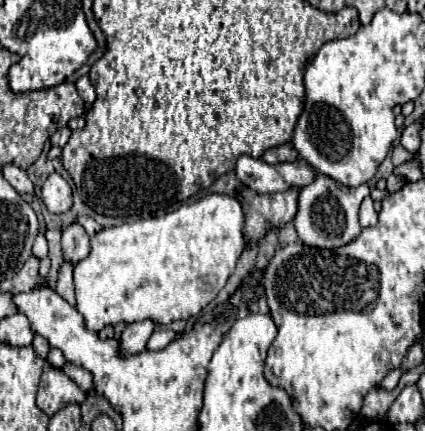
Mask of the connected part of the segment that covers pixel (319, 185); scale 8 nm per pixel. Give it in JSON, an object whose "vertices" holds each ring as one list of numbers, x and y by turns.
{"vertices":[[318,174,312,184,300,190,298,212,294,216,300,240,306,246,316,246,316,248,340,248,352,242,362,232,362,226,358,222,358,210,368,194,370,194,368,184,360,184,358,188,348,188,324,174]]}

